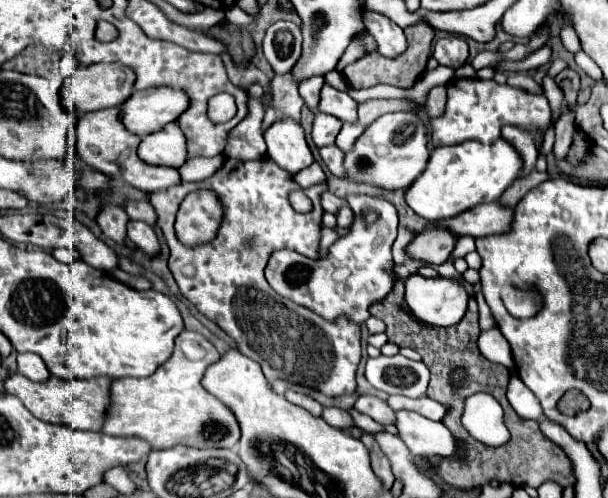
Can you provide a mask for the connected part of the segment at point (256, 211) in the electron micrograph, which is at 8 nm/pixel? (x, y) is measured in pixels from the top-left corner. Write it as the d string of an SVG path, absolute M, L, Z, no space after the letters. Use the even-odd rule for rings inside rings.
M268 157L260 161L226 159L210 179L152 193L150 203L158 213L158 227L162 227L168 241L168 265L180 293L202 315L222 327L246 357L258 361L268 381L286 379L338 397L356 389L354 373L360 363L360 325L352 325L350 321L328 323L294 301L278 297L264 279L264 267L274 251L290 249L318 259L320 217L324 213L320 195L326 191L326 183L304 191L312 201L312 211L298 213L290 205L290 193L300 187L290 177ZM196 189L214 191L224 215L214 241L188 247L178 241L174 219L182 199Z

